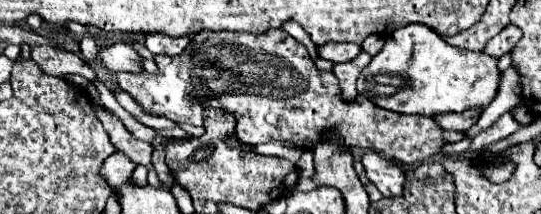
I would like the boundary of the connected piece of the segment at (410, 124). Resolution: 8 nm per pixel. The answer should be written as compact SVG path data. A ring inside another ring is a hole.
M281 29L263 35L199 31L191 37L191 47L183 55L155 55L155 63L157 73L119 73L119 87L147 113L163 115L175 123L201 127L203 107L225 109L237 117L237 135L243 143L291 141L297 147L311 149L319 143L321 131L339 129L349 147L379 151L407 165L421 163L447 145L433 119L407 117L375 107L363 95L345 103L335 75L319 71L307 49Z

